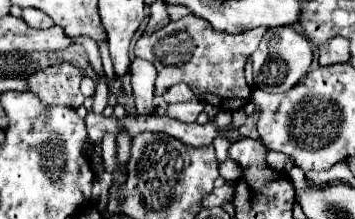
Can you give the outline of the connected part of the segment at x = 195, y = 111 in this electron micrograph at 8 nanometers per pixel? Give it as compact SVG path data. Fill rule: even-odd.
M194 97L190 101L184 101L184 103L168 105L168 109L164 111L164 117L178 119L178 121L184 121L184 123L194 123L204 108L205 103Z

